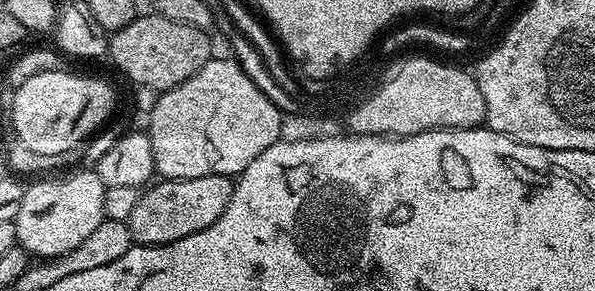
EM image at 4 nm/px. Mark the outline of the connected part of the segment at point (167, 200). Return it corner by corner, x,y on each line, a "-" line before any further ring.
197,176
182,180
159,180
148,185
140,193
137,204
131,215
127,217
126,224
131,233
132,243
141,246
164,246
170,242
181,240
185,236
193,236
193,232
201,232
209,228
229,208
229,200
235,191
235,183
228,176

